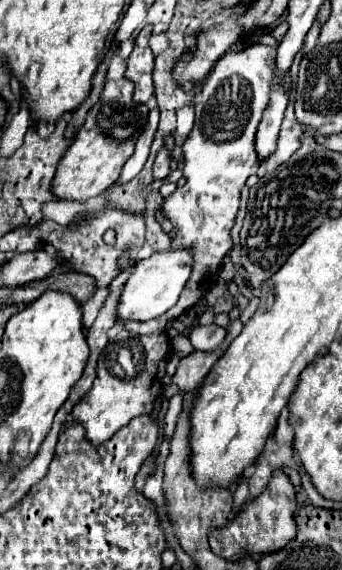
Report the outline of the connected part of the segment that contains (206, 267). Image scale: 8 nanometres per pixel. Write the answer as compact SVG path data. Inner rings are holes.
M261 44L239 52L227 52L203 82L201 98L197 98L195 104L195 128L181 146L185 156L183 176L187 178L187 184L163 200L163 214L177 230L171 248L193 248L193 274L181 292L179 302L169 312L145 322L129 320L125 322L125 330L133 334L165 330L169 322L195 306L215 284L219 266L233 246L231 228L239 210L241 190L245 180L251 174L257 174L259 168L253 140L257 134L257 124L261 122L261 116L271 100L271 90L277 84L275 56L277 50L273 46Z

